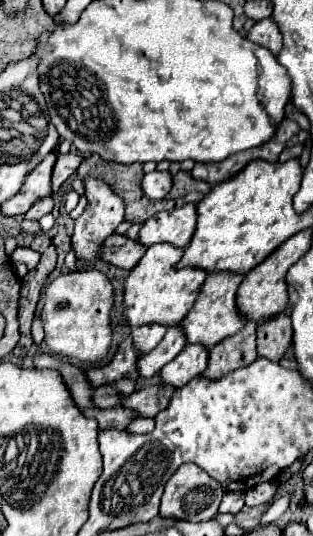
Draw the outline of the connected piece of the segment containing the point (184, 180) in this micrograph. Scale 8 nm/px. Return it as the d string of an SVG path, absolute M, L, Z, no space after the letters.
M177 172L177 174L173 176L173 188L171 188L171 192L169 192L169 196L167 196L167 198L175 200L175 198L185 196L185 194L187 194L187 192L191 192L191 190L209 192L209 188L211 188L211 186L207 186L207 184L205 184L205 182L201 182L201 180L195 180L191 174Z

